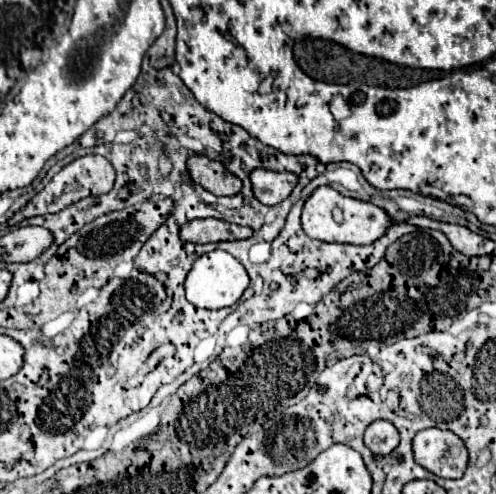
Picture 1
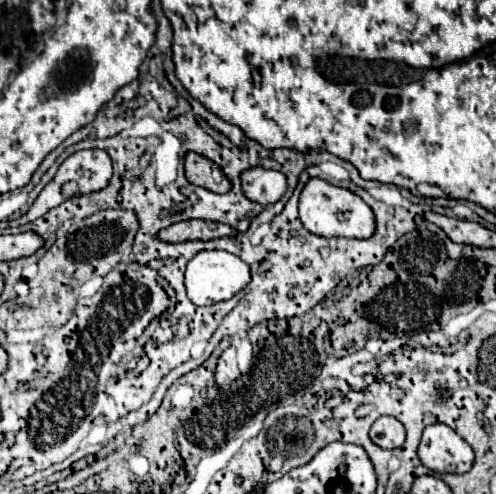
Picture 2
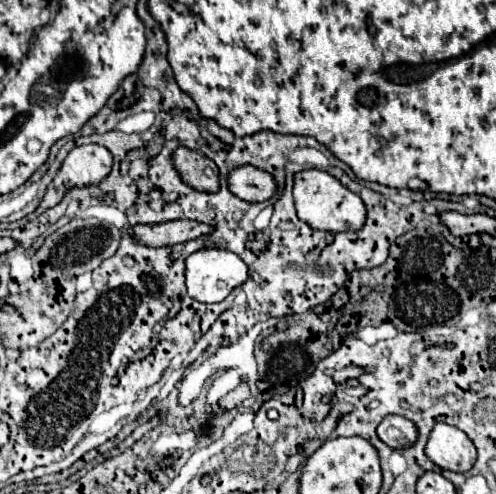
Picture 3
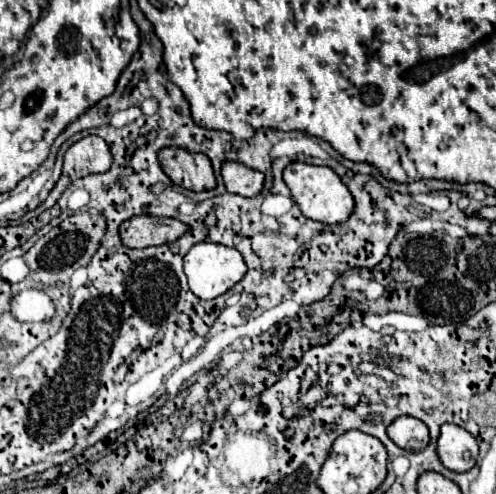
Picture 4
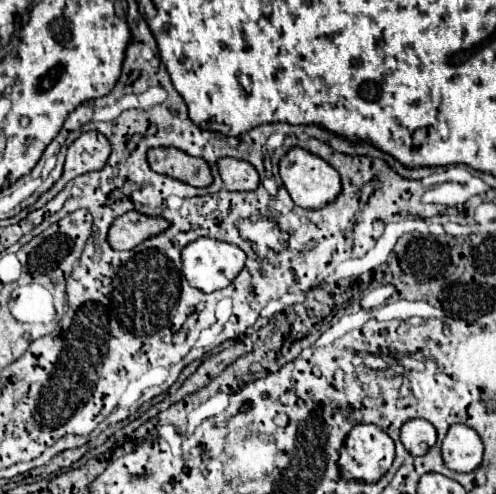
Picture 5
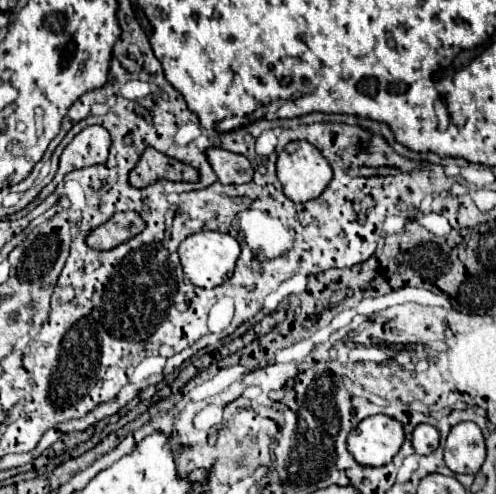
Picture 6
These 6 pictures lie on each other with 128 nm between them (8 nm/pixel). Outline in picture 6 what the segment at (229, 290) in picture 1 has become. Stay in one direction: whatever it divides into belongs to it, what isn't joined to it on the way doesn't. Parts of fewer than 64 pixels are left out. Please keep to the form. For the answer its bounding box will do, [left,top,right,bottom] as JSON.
[178,232,240,288]

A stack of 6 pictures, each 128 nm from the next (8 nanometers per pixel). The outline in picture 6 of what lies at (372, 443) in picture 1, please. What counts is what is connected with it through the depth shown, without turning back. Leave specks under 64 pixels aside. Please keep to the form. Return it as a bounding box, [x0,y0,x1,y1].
[412,424,440,454]

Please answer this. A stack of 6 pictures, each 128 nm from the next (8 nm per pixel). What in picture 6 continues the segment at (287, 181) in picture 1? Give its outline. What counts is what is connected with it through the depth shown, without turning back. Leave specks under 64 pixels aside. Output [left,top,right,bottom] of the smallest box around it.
[208,148,254,184]

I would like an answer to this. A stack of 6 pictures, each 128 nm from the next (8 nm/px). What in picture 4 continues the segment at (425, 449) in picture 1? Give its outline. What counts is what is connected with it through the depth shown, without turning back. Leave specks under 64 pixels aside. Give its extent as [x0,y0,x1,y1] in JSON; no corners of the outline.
[436,424,478,472]

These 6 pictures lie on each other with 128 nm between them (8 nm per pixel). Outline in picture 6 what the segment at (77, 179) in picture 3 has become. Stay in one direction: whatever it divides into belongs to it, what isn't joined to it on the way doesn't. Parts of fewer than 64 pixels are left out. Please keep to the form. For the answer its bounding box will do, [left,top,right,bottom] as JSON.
[32,126,110,206]

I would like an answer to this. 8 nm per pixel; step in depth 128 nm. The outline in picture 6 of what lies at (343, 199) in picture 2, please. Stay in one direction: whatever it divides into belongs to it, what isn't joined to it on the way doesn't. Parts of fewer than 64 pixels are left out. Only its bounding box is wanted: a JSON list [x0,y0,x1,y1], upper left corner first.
[276,140,332,204]

